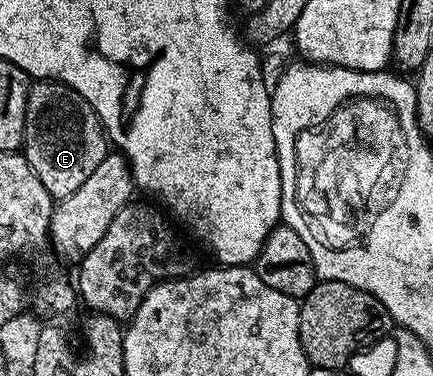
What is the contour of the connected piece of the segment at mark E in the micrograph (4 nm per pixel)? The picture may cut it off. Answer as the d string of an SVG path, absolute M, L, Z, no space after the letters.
M35 80L27 93L21 153L52 199L77 192L109 152L109 139L95 109L64 82Z

